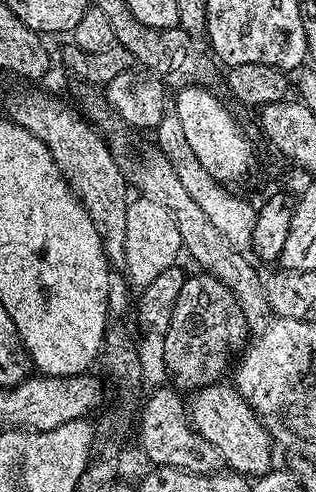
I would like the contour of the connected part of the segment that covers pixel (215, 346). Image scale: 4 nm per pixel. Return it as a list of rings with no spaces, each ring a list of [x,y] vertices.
[[[199,271],[197,275],[187,275],[184,286],[180,286],[172,322],[168,322],[168,330],[161,337],[162,360],[174,379],[173,387],[186,394],[199,386],[219,383],[225,377],[222,375],[230,348],[237,349],[247,339],[248,321],[236,294],[208,272]]]

